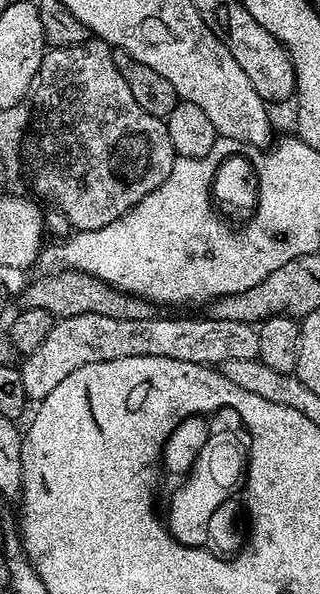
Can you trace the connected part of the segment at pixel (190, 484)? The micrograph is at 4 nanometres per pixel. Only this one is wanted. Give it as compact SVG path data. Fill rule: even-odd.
M217 430L209 434L184 483L170 499L166 529L177 543L203 548L209 542L208 522L217 507L231 500L234 489L243 484L247 465L246 449L237 435Z

